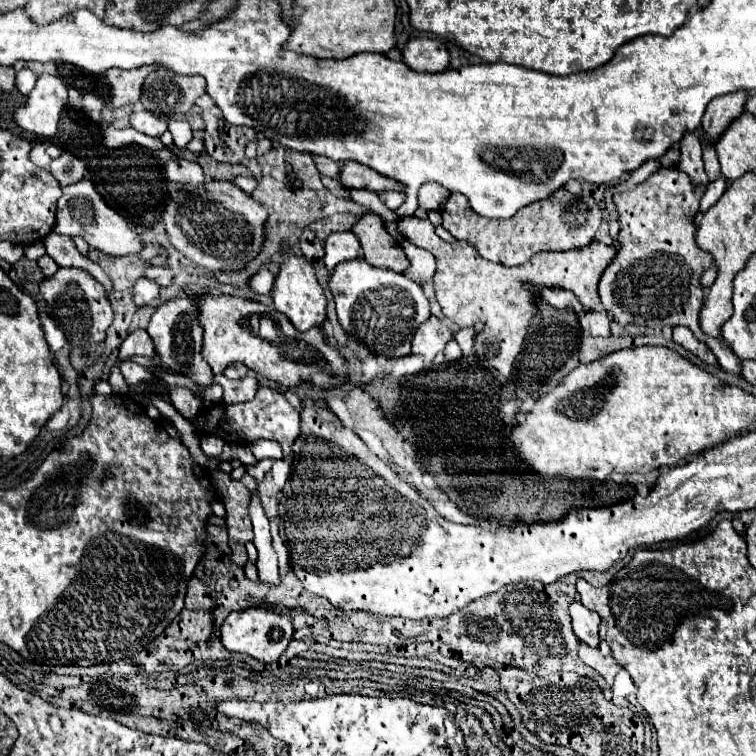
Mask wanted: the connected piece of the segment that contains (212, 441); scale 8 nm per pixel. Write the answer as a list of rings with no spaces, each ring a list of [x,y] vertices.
[[[204,435],[200,439],[200,447],[202,451],[210,457],[218,457],[222,453],[226,442],[222,438],[215,435]]]

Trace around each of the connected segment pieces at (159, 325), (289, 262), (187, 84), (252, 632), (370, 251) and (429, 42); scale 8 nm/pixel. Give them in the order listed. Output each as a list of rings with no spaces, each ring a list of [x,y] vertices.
[[[174,297],[164,301],[152,315],[148,323],[148,335],[154,339],[156,353],[164,367],[172,367],[174,371],[202,371],[202,385],[212,385],[212,371],[200,357],[202,349],[202,325],[196,317],[196,297]]]
[[[282,249],[282,263],[280,263],[280,271],[274,277],[274,285],[272,285],[272,301],[274,307],[284,313],[298,331],[308,331],[310,327],[322,325],[324,317],[326,317],[326,297],[324,291],[320,287],[320,283],[316,281],[314,275],[314,267],[304,259],[304,255],[300,255],[294,249]]]
[[[168,69],[152,71],[142,87],[140,103],[156,115],[176,115],[192,109],[194,101],[206,93],[204,77],[176,75]]]
[[[248,607],[242,611],[230,613],[224,623],[222,623],[222,645],[228,651],[238,651],[246,653],[254,659],[260,659],[264,663],[276,661],[288,647],[292,639],[294,627],[290,617],[284,617],[282,613],[276,613],[272,609],[258,609],[258,607]]]
[[[366,213],[352,225],[352,233],[360,239],[364,259],[374,267],[386,267],[396,273],[402,273],[408,267],[408,259],[396,239],[384,229],[384,223],[378,215]]]
[[[420,37],[406,43],[406,47],[402,49],[402,61],[414,71],[438,73],[446,69],[450,55],[442,41]]]

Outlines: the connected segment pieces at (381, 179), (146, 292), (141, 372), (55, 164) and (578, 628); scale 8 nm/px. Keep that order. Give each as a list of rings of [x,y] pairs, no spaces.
[[[346,161],[338,173],[338,183],[348,189],[368,189],[368,191],[382,191],[382,189],[396,189],[402,191],[402,185],[360,165],[356,161]]]
[[[140,277],[134,285],[134,303],[136,303],[136,297],[138,299],[144,299],[148,303],[142,303],[144,305],[150,305],[154,299],[158,299],[158,285],[152,281],[152,279],[146,279],[146,277]]]
[[[124,361],[120,365],[120,369],[122,369],[122,375],[124,375],[124,379],[126,379],[128,385],[140,385],[140,383],[152,379],[152,375],[142,365],[132,363],[132,361]]]
[[[62,153],[60,157],[56,157],[50,165],[50,171],[54,173],[56,181],[60,183],[60,187],[78,183],[80,179],[84,179],[86,175],[86,165],[82,159],[70,155],[70,153]]]
[[[572,601],[570,605],[570,617],[572,617],[572,625],[574,625],[574,633],[576,637],[590,645],[590,647],[596,647],[598,645],[598,625],[600,625],[600,617],[586,609],[580,601]]]

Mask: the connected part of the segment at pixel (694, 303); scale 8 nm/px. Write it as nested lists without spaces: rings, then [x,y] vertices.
[[[660,167],[644,183],[630,191],[612,195],[618,209],[618,243],[616,257],[604,269],[598,285],[604,309],[620,325],[684,325],[704,341],[716,355],[722,369],[740,373],[738,357],[728,349],[722,337],[708,337],[700,329],[700,311],[704,307],[704,287],[700,285],[702,273],[712,265],[712,253],[702,251],[694,241],[692,217],[700,211],[700,199],[706,187],[692,185],[690,177],[678,167]]]

